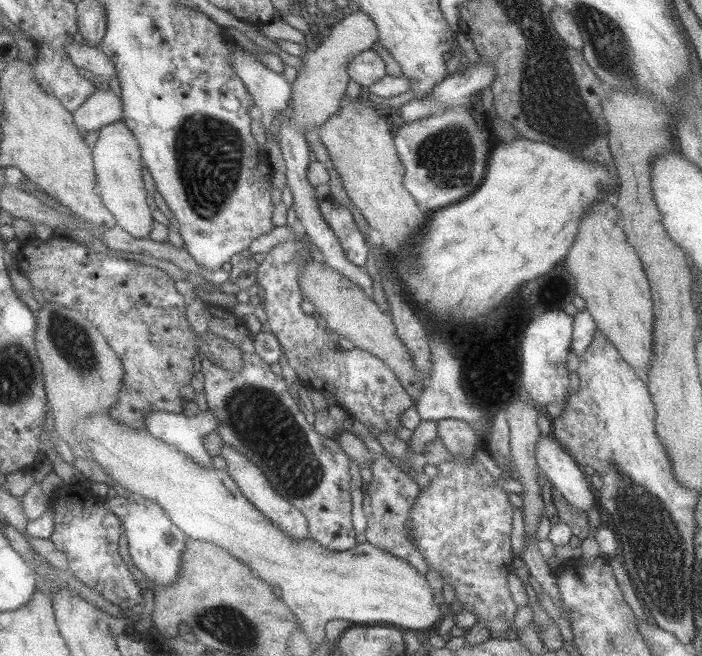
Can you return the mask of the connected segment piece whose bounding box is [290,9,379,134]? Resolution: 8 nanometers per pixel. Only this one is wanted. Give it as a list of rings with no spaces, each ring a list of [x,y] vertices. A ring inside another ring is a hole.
[[[354,9],[336,23],[324,25],[325,37],[318,46],[303,49],[297,77],[291,83],[294,111],[291,123],[302,134],[306,129],[318,128],[327,118],[336,115],[341,107],[342,97],[346,94],[346,85],[351,79],[349,64],[361,52],[371,49],[379,40],[379,30],[374,19],[364,11]]]

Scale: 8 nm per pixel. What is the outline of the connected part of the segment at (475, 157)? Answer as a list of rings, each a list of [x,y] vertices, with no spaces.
[[[469,106],[406,123],[393,138],[404,165],[404,189],[416,200],[421,211],[431,212],[462,202],[483,184],[490,142],[484,128],[474,120]]]

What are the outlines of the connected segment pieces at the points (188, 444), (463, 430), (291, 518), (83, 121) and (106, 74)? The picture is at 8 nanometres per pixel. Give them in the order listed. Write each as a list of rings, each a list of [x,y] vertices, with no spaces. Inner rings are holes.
[[[210,408],[190,415],[186,412],[173,413],[161,410],[145,416],[147,432],[162,442],[173,444],[194,462],[209,469],[214,469],[211,464],[212,457],[206,452],[203,439],[217,431],[218,425],[219,420]]]
[[[462,419],[437,420],[437,436],[451,454],[464,454],[470,459],[481,445],[473,426]]]
[[[223,443],[220,456],[226,461],[227,473],[234,479],[244,496],[258,509],[265,514],[279,529],[282,529],[293,539],[305,539],[310,537],[309,526],[305,514],[295,507],[289,500],[286,500],[268,480],[262,469],[259,469],[250,458],[238,452],[233,446]]]
[[[110,88],[96,89],[86,102],[73,112],[78,128],[84,127],[87,132],[100,130],[103,126],[123,118],[121,98]]]
[[[76,41],[64,45],[67,55],[77,68],[85,68],[93,76],[102,76],[110,84],[117,82],[115,64],[103,53],[100,47],[88,46]]]

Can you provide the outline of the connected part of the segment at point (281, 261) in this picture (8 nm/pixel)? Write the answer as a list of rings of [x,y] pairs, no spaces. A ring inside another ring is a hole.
[[[285,241],[270,250],[263,262],[258,265],[257,284],[264,289],[267,314],[265,329],[274,333],[280,344],[284,347],[285,356],[289,365],[295,370],[297,376],[306,386],[322,392],[327,399],[335,398],[344,404],[348,414],[362,421],[366,426],[372,424],[376,432],[388,431],[395,434],[395,428],[400,426],[399,416],[407,408],[414,406],[413,398],[405,391],[400,379],[394,371],[381,359],[362,350],[346,350],[330,339],[329,330],[323,325],[319,317],[306,315],[302,311],[304,293],[298,287],[298,277],[301,273],[299,264],[309,261],[313,257],[309,254],[309,247],[300,241]]]

